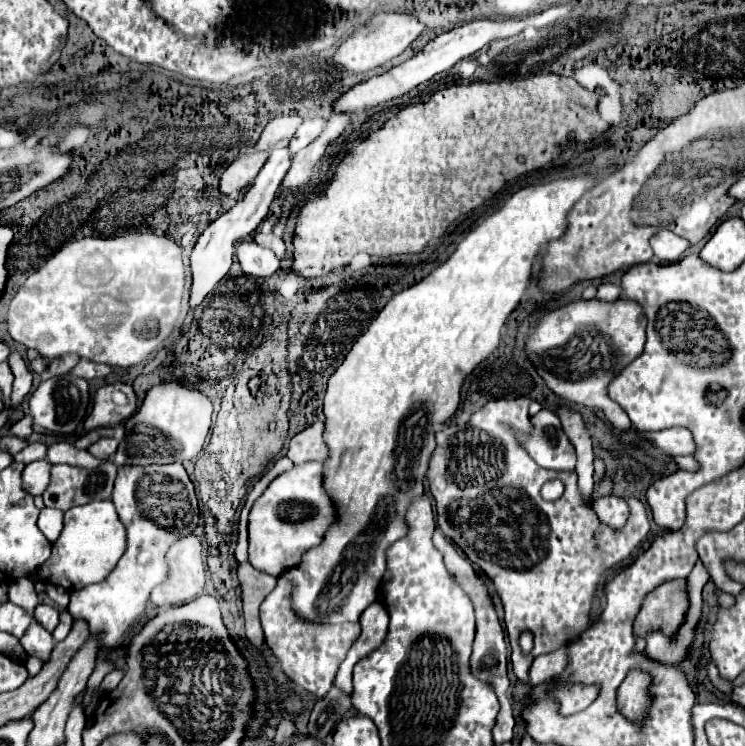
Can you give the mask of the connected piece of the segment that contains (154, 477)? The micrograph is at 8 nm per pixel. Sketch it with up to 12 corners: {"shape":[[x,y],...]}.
{"shape":[[179,462],[121,466],[127,550],[67,608],[105,648],[123,642],[201,520]]}

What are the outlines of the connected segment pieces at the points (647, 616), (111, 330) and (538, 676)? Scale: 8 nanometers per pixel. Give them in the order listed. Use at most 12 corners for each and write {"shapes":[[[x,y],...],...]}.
{"shapes":[[[673,580],[645,596],[633,624],[639,636],[681,626],[689,606]],[[153,232],[67,242],[11,298],[49,360],[149,362],[185,316]],[[567,646],[533,660],[531,684],[543,684],[565,672]]]}

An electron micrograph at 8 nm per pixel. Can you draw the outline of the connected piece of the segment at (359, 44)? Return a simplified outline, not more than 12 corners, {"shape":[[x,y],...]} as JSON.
{"shape":[[377,14],[333,62],[355,74],[399,56],[423,30],[415,16]]}

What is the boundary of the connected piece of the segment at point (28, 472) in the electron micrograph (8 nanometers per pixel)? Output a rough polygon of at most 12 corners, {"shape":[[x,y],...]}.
{"shape":[[47,460],[27,464],[23,490],[31,496],[43,494],[49,484],[51,464]]}

